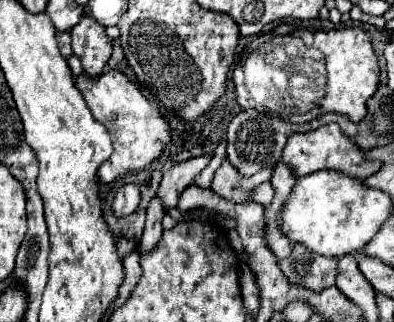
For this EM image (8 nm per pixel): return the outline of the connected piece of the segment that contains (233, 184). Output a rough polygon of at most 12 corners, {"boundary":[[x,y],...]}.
{"boundary":[[232,163],[214,173],[212,191],[234,203],[252,201],[274,165],[244,177]]}

